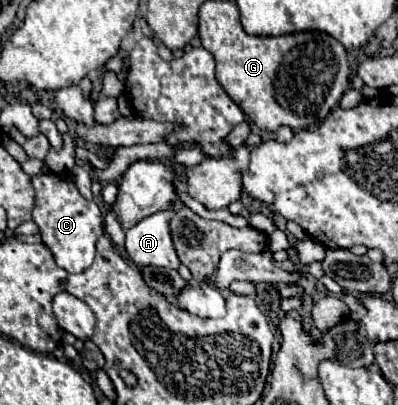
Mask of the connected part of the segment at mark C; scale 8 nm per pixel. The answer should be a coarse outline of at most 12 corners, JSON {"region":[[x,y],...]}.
{"region":[[63,173],[31,177],[33,221],[69,273],[93,263],[97,203]]}

